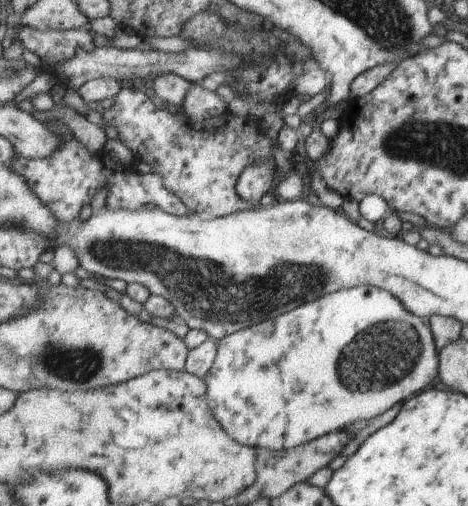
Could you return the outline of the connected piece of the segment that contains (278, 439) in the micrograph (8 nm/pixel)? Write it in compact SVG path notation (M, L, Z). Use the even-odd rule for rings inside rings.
M363 285L340 290L334 292L331 296L321 298L321 300L315 300L307 306L297 307L295 310L279 316L279 318L269 319L267 322L237 331L225 339L217 341L218 355L213 363L214 367L205 377L208 382L208 399L217 420L237 442L250 447L280 451L298 447L329 433L343 430L357 420L375 418L375 416L387 412L391 406L395 406L399 402L404 404L413 395L419 394L423 388L427 388L427 384L435 378L435 374L438 374L437 354L435 354L434 338L431 338L431 333L431 328L425 326L421 318L410 313L401 300L393 296L393 293L387 289Z

